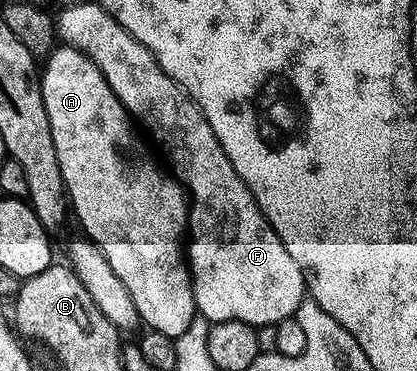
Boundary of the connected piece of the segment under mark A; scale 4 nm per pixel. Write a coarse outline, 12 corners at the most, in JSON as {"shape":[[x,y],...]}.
{"shape":[[57,45],[40,95],[71,213],[149,330],[196,312],[184,187],[100,66]]}

